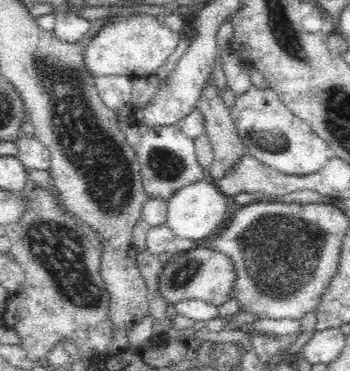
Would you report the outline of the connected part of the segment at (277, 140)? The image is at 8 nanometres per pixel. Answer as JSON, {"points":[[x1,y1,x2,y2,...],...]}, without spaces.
{"points":[[252,84,249,90,236,95,230,114,237,126,239,137,243,138,248,155,283,174,313,174,333,157,325,140,320,138,307,122,289,112,271,88,257,88]]}

